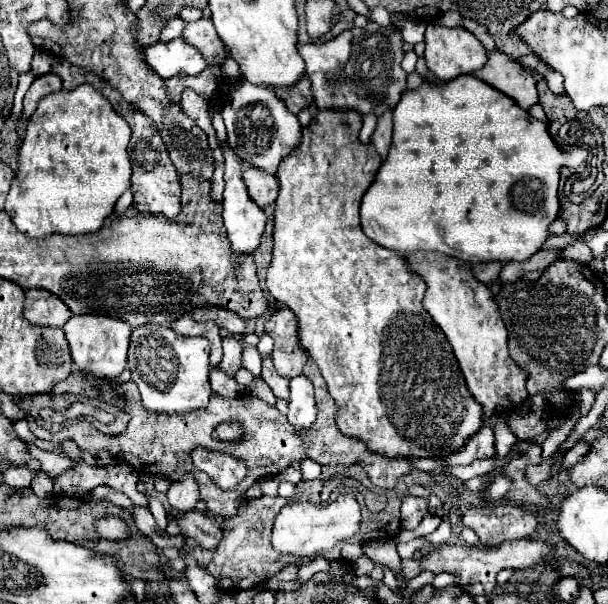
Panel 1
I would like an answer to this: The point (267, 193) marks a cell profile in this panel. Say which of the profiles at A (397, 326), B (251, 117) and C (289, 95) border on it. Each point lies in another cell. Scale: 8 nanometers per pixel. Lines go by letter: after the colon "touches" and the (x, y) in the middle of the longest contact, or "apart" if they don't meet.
A: touches (278, 189)
B: touches (261, 169)
C: apart

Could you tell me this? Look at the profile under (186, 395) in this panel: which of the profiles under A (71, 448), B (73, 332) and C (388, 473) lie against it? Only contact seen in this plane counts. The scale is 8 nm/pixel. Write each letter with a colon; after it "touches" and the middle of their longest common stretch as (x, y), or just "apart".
A: apart
B: touches (128, 347)
C: touches (161, 412)

